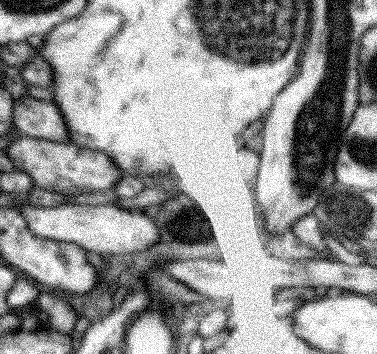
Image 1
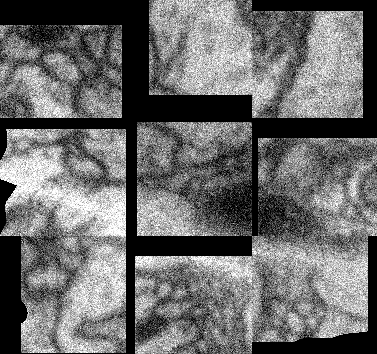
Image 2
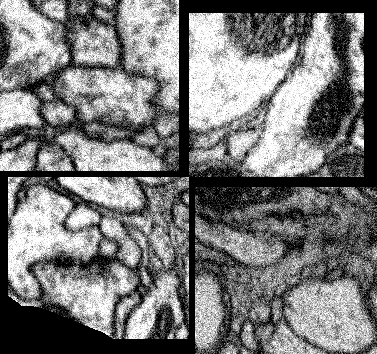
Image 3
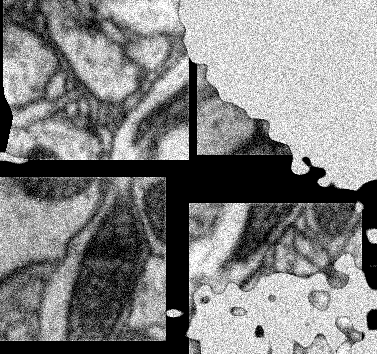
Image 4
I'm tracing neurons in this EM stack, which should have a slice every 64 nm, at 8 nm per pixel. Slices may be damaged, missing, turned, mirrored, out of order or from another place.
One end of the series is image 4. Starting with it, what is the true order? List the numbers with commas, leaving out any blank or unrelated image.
4, 1, 3, 2

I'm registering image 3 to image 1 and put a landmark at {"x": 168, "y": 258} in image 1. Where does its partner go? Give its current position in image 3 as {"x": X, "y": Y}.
{"x": 203, "y": 222}

